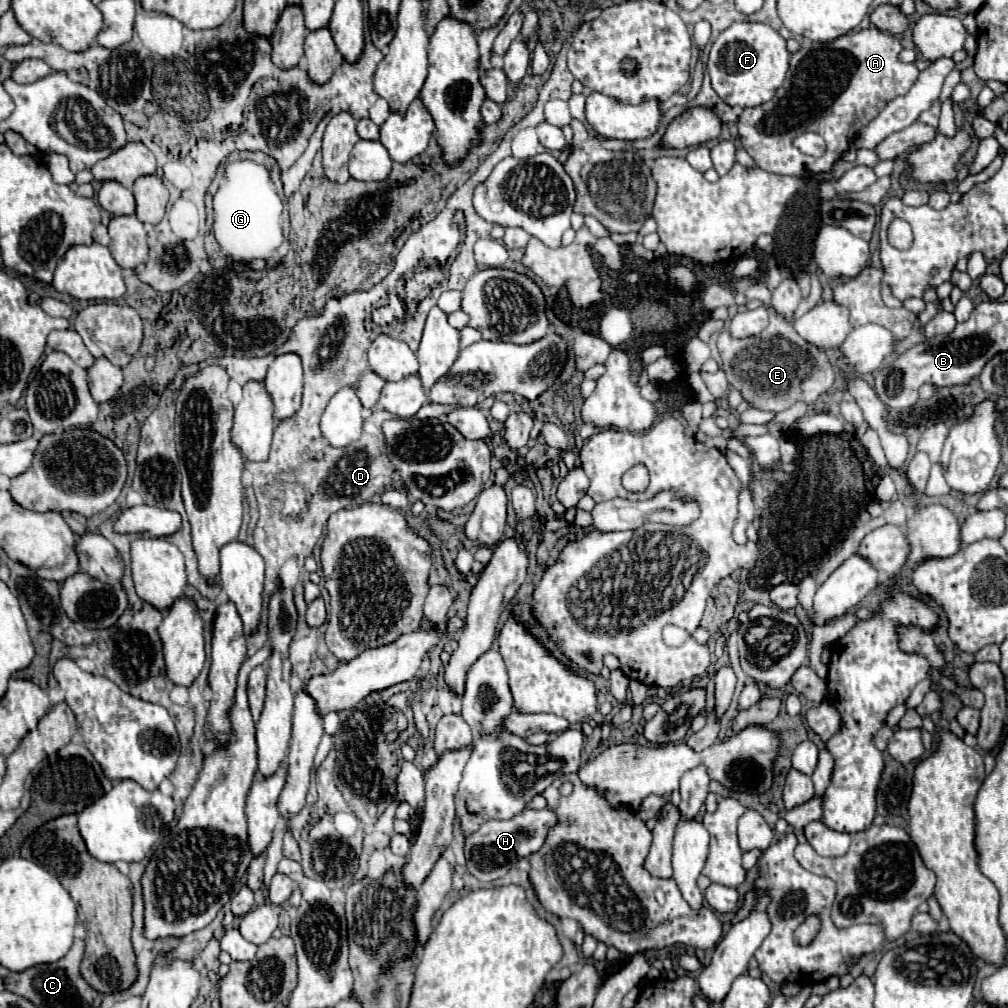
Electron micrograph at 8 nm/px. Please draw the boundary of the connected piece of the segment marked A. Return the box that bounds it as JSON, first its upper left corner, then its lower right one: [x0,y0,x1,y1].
[740,27,920,179]

